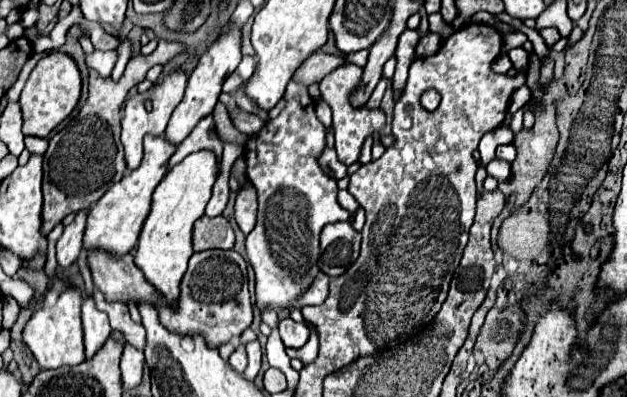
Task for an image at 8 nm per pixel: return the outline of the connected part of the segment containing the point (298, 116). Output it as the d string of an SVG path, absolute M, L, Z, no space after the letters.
M295 81L287 87L287 107L279 113L277 119L269 121L259 133L251 135L245 145L245 159L247 159L247 177L257 189L259 195L259 211L257 211L257 225L247 235L247 257L255 269L255 291L257 291L257 307L263 309L289 309L297 303L297 299L311 287L315 277L319 275L319 237L321 229L329 223L349 221L351 213L345 211L337 201L337 179L327 175L321 165L319 157L325 149L325 127L315 117L315 105L309 97L305 85Z

